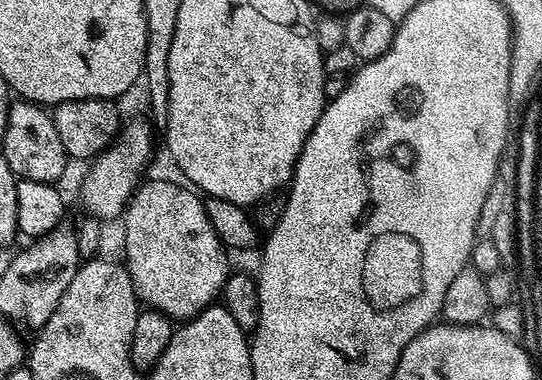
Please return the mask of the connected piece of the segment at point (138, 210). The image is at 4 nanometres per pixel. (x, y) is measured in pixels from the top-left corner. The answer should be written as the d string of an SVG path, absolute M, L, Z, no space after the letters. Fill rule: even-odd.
M148 181L139 184L126 206L124 264L126 270L130 272L134 292L143 306L159 309L164 316L175 322L185 323L219 300L228 276L227 250L208 219L205 200L193 188L185 184L177 185L174 181Z

